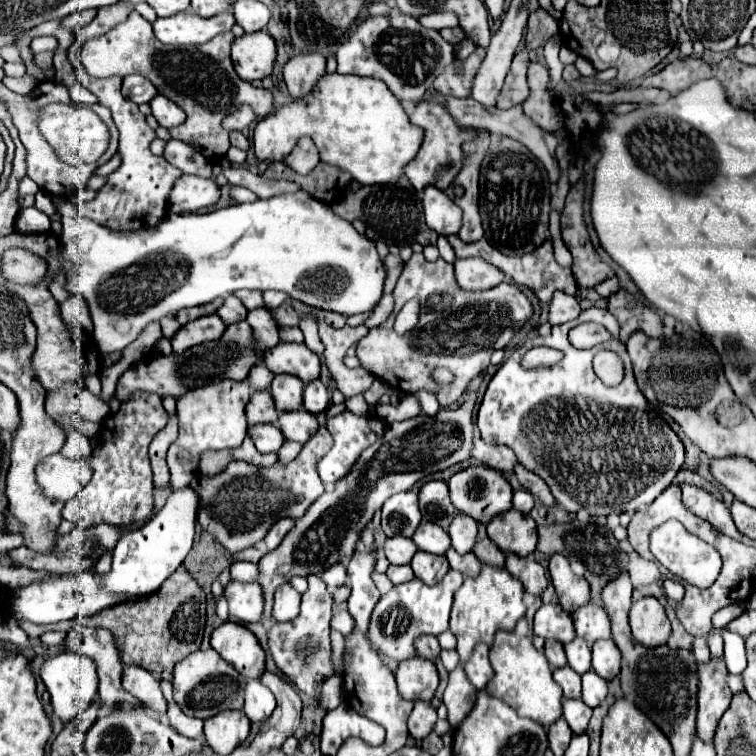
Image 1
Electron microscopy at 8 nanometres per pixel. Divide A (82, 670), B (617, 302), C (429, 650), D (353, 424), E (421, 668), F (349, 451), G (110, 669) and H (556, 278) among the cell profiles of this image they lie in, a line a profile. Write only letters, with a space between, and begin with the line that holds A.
A
B
C
D F
E
G
H

